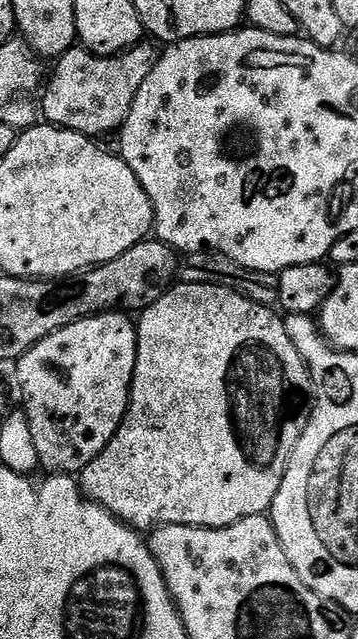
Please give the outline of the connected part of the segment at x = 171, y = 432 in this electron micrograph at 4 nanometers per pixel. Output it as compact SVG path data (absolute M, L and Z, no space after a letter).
M178 281L152 306L141 312L136 323L138 356L134 380L130 386L130 404L116 437L112 437L106 448L81 471L82 494L92 502L99 503L104 509L108 509L127 527L139 533L150 533L168 525L227 527L236 525L236 521L244 521L244 517L266 515L280 489L280 481L284 481L292 449L296 449L296 441L300 441L314 412L314 383L310 380L310 369L300 357L296 345L292 345L292 337L288 337L283 316L275 311L262 303L257 303L254 299L249 299L246 295L241 295L238 291L233 291L230 287L221 287L217 281L208 283Z

